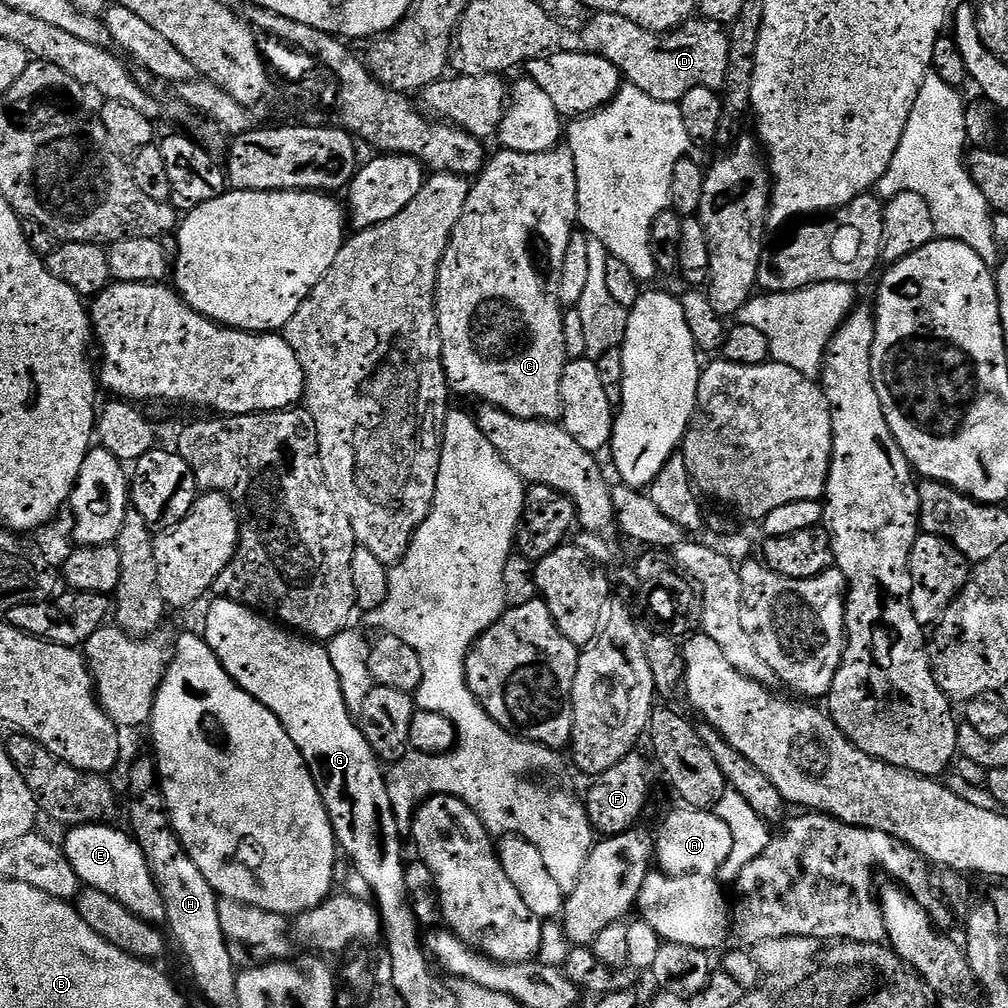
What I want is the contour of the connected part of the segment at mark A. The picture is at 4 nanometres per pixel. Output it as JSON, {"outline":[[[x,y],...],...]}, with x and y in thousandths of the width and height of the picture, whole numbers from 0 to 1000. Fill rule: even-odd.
{"outline":[[[675,800],[672,803],[672,806],[667,806],[660,812],[659,818],[655,821],[655,830],[652,828],[649,833],[649,853],[654,864],[667,871],[709,870],[724,847],[722,841],[724,824],[720,821],[719,815],[716,815],[706,804],[682,800]]]}

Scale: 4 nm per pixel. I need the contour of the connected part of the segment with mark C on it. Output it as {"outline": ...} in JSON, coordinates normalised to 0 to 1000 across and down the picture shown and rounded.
{"outline":[[[553,145],[546,151],[534,153],[518,153],[503,149],[493,150],[493,155],[483,160],[476,174],[467,180],[462,196],[462,204],[458,208],[458,216],[454,216],[454,224],[450,224],[448,235],[444,238],[442,252],[437,261],[433,277],[433,326],[437,329],[438,339],[438,359],[440,370],[444,376],[444,384],[456,393],[469,393],[477,402],[488,401],[497,405],[502,411],[513,413],[519,417],[551,418],[557,412],[556,388],[558,387],[558,371],[562,354],[558,339],[558,323],[560,310],[554,296],[554,284],[558,272],[558,256],[562,256],[560,242],[565,244],[567,231],[573,226],[573,177],[569,165],[569,153],[563,145]]]}

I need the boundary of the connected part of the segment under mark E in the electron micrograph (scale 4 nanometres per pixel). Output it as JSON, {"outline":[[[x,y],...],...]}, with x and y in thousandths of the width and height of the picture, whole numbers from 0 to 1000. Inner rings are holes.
{"outline":[[[110,816],[76,817],[66,822],[67,830],[62,836],[62,844],[69,859],[77,867],[80,878],[109,887],[125,903],[129,903],[146,917],[162,918],[165,914],[165,899],[161,887],[153,875],[141,843],[126,824],[110,821]]]}

